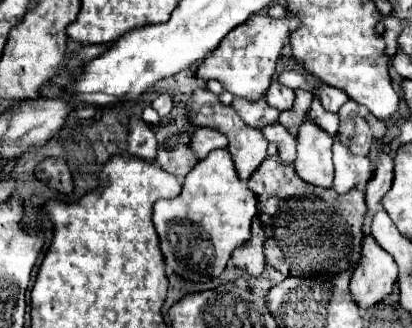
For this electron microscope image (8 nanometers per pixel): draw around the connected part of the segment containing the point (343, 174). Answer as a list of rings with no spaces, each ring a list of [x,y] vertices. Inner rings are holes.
[[[338,139],[334,141],[334,185],[332,189],[336,193],[348,193],[356,185],[370,181],[374,175],[374,165],[368,157],[354,155],[346,145],[342,145]]]

